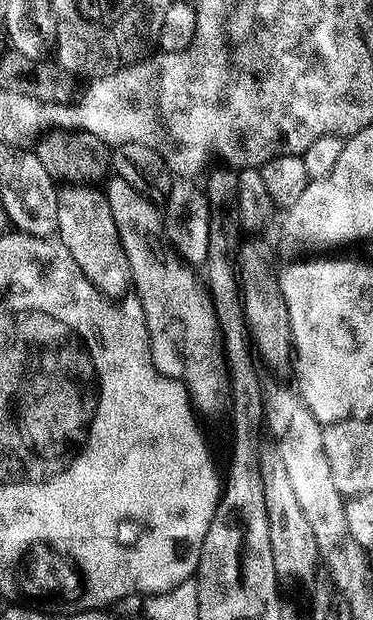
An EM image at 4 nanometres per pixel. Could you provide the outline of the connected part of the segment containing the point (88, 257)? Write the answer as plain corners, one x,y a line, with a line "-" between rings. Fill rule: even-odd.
65,185
58,190
57,204
59,205
59,217
56,234
59,236
59,242
71,253
71,257
75,257
75,265
83,269
91,285
95,285
107,298
121,301
125,294
130,294
133,274
131,265
127,261
127,253
119,241
119,229
115,229
115,217
111,217
111,205
104,190
93,185

